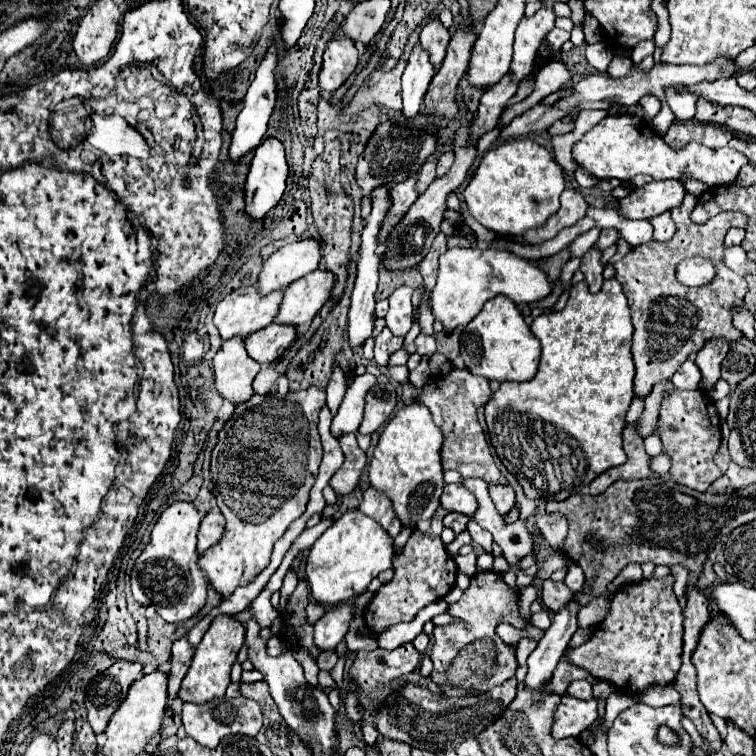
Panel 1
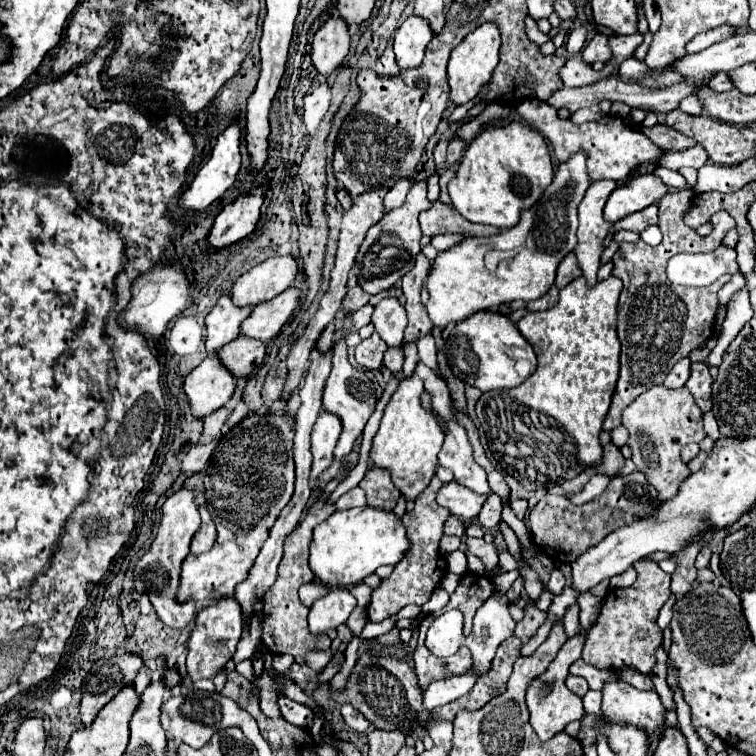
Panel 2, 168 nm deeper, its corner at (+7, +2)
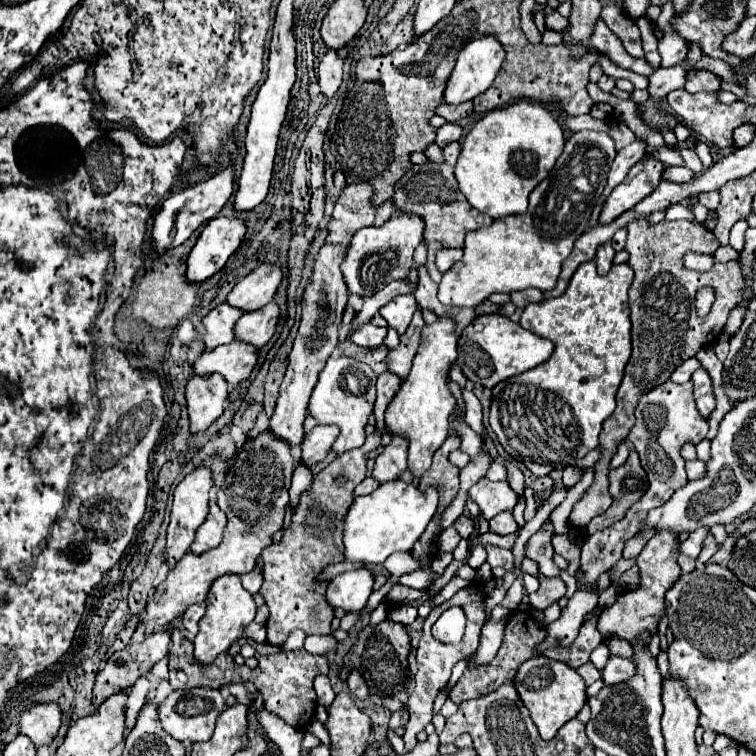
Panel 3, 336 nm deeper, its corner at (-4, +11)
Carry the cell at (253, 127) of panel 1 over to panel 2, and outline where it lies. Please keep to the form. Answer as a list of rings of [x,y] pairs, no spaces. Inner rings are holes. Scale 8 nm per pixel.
[[[237,116],[233,120],[233,124],[219,136],[209,162],[197,172],[195,180],[189,184],[189,188],[181,196],[179,204],[183,204],[189,210],[205,210],[213,200],[217,200],[217,198],[223,196],[223,192],[235,182],[235,176],[237,176],[237,172],[241,168],[241,152],[239,152],[239,148],[241,148],[241,136],[243,136],[243,126],[241,126],[239,116]]]

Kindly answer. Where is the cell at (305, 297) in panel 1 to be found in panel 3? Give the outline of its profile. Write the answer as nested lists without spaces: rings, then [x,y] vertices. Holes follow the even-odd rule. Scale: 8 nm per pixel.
[[[268,303],[258,311],[244,313],[234,325],[234,339],[244,341],[256,349],[264,347],[276,331],[278,315],[280,311],[276,303]]]

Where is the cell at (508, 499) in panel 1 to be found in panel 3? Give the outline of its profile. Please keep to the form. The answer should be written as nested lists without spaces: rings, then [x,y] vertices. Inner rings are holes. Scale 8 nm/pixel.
[[[500,513],[500,515],[492,517],[490,531],[492,533],[498,533],[498,535],[510,535],[510,533],[516,533],[518,531],[518,525],[516,525],[512,513]]]

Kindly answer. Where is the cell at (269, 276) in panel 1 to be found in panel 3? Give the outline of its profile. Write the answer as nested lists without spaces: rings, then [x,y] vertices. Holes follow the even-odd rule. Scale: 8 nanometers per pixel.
[[[262,263],[258,269],[254,269],[234,285],[234,289],[226,297],[226,303],[244,313],[262,309],[272,301],[280,281],[282,271],[272,263]]]

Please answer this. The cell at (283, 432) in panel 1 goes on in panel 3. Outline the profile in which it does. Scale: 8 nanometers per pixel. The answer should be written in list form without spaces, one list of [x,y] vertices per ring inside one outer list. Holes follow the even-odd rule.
[[[262,431],[254,441],[248,441],[236,451],[234,463],[226,475],[226,483],[218,489],[218,505],[228,517],[222,545],[202,555],[186,553],[180,563],[174,565],[168,577],[146,601],[146,609],[138,623],[144,629],[144,635],[156,633],[174,619],[182,617],[192,603],[204,603],[212,581],[220,575],[244,575],[254,569],[262,549],[272,543],[272,533],[280,531],[284,525],[284,511],[286,503],[290,501],[288,489],[294,467],[296,461],[290,455],[290,447],[268,431]]]

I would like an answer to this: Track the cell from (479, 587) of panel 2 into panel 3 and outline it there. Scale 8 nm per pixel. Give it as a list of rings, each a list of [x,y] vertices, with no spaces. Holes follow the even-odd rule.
[[[472,585],[466,587],[466,589],[460,589],[450,601],[438,605],[432,609],[432,617],[426,617],[424,619],[424,627],[422,627],[422,639],[418,643],[418,651],[416,651],[416,661],[418,661],[418,671],[414,675],[414,693],[410,695],[410,701],[408,701],[408,709],[410,709],[410,721],[406,725],[406,733],[404,733],[404,743],[406,743],[406,751],[412,751],[416,747],[416,735],[424,729],[426,723],[432,721],[434,717],[434,699],[436,695],[440,693],[440,689],[448,683],[450,679],[450,673],[452,673],[452,667],[468,657],[470,653],[474,653],[478,649],[478,639],[480,639],[480,629],[482,629],[482,623],[484,623],[484,611],[482,611],[482,603],[484,603],[484,597],[482,595],[476,595],[472,591]],[[450,605],[458,605],[464,609],[466,613],[466,629],[464,629],[464,639],[460,643],[440,643],[438,639],[432,637],[432,625],[436,623],[438,615],[442,615],[446,611],[446,607]]]

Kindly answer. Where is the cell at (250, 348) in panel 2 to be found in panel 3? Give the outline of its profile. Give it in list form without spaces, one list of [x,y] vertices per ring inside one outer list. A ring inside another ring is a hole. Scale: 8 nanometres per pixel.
[[[232,341],[230,345],[204,351],[194,363],[192,371],[200,377],[210,377],[212,373],[222,375],[230,387],[246,381],[256,365],[256,349],[242,341]]]

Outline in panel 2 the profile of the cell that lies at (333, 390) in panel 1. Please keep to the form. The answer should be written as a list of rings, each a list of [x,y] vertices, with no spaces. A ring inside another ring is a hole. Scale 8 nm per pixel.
[[[329,324],[329,326],[321,332],[321,338],[317,340],[315,350],[317,350],[317,352],[331,350],[331,346],[333,346],[333,334],[335,334],[335,324]]]

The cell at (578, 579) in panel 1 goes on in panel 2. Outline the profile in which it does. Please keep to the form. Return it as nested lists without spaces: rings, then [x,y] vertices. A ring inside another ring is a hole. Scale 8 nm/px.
[[[553,568],[547,588],[549,588],[553,594],[559,594],[559,592],[563,590],[563,586],[565,586],[565,574],[563,574],[559,568]]]

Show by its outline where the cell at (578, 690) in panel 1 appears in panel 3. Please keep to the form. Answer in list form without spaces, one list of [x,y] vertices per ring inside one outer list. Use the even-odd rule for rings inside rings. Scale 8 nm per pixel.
[[[588,661],[586,665],[582,665],[580,669],[576,669],[576,671],[582,675],[582,679],[586,681],[586,685],[592,685],[594,681],[598,681],[598,679],[600,679],[600,671],[598,671],[590,661]]]

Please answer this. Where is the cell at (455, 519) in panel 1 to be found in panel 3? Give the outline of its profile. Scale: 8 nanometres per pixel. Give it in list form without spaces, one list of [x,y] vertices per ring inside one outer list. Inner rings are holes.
[[[460,515],[460,517],[456,519],[454,527],[456,527],[456,531],[460,533],[462,539],[470,539],[470,537],[474,535],[474,521],[472,521],[470,517],[466,517],[466,515]]]

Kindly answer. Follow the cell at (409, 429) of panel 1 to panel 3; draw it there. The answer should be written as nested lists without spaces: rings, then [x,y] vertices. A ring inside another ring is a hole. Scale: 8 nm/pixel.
[[[438,317],[436,323],[426,325],[420,335],[422,339],[412,363],[412,371],[386,409],[388,429],[394,435],[408,437],[408,469],[412,471],[414,477],[422,477],[428,471],[434,451],[448,437],[450,415],[456,407],[456,399],[448,389],[448,375],[458,355],[456,323],[452,317]]]

